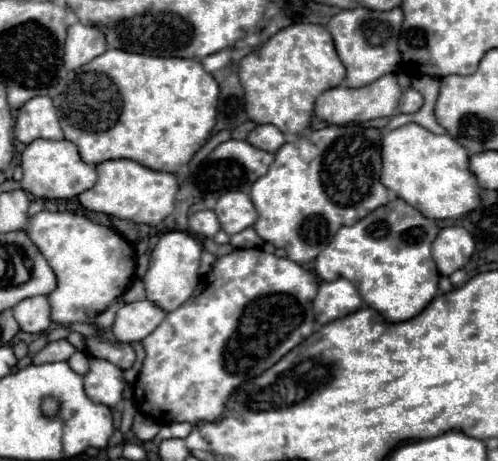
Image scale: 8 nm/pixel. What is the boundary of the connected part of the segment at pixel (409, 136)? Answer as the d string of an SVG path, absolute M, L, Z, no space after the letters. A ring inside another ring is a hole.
M406 124L384 134L380 182L434 220L460 220L480 206L480 188L470 172L466 148L450 134L432 134L420 124Z

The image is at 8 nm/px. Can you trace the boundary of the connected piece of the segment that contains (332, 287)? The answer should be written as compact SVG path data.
M338 278L334 282L320 282L318 296L314 298L314 314L320 326L344 318L362 308L362 298L352 282Z

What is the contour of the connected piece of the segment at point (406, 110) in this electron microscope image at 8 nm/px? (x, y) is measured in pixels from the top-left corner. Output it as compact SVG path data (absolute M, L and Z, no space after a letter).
M408 88L402 98L400 98L400 104L398 104L398 112L402 114L412 114L412 112L418 112L424 104L424 98L420 96L420 92L416 92L414 88Z

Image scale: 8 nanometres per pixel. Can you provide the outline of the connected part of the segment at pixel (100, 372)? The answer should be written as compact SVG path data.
M90 358L90 372L84 376L84 388L90 400L114 408L122 400L122 370L106 360Z

